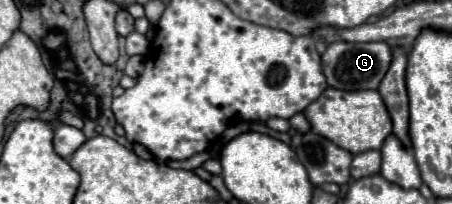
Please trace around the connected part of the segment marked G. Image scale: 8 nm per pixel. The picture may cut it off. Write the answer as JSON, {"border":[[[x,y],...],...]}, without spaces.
{"border":[[[330,42],[322,54],[322,72],[330,88],[356,92],[356,90],[376,90],[392,64],[394,48],[386,42]]]}

